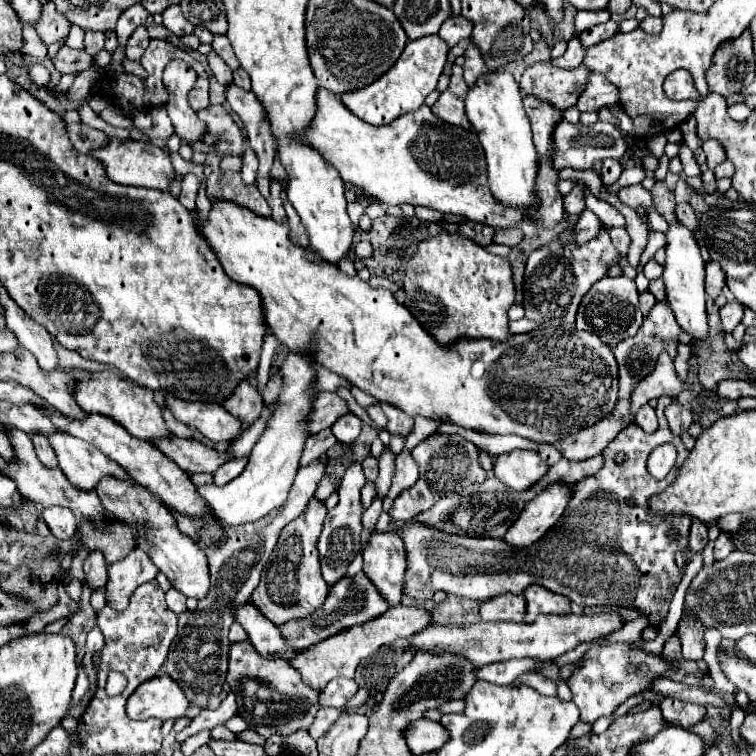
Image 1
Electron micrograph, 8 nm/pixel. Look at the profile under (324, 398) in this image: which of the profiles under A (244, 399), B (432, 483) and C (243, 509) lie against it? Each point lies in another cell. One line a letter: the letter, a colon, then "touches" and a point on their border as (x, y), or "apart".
A: apart
B: apart
C: touches (308, 414)

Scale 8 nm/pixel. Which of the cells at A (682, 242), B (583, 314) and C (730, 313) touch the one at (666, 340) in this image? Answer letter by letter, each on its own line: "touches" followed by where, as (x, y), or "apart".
A: touches (673, 315)
B: touches (632, 334)
C: apart

